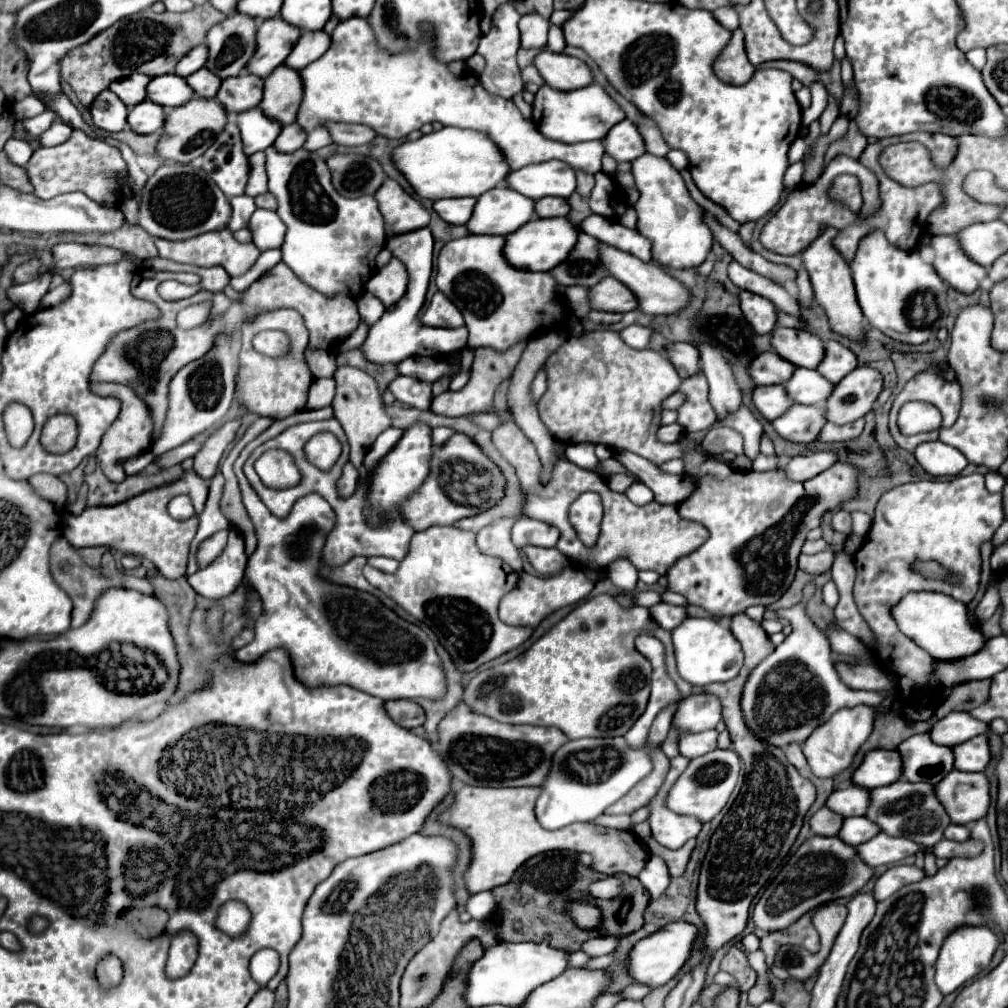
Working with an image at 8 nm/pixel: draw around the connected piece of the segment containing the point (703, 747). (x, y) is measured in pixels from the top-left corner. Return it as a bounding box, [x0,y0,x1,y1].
[679,731,717,759]

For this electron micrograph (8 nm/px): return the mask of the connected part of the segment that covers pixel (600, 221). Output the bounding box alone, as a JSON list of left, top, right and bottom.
[581,213,651,263]

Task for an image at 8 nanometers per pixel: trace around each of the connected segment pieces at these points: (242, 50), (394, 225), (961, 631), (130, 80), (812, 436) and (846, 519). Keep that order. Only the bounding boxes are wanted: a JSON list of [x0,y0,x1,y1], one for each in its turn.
[[205,11,257,79],[375,179,429,237],[891,591,985,659],[109,75,149,107],[771,405,825,443],[831,511,851,533]]

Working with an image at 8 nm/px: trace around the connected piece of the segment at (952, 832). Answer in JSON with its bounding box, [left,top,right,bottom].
[945,825,969,841]

